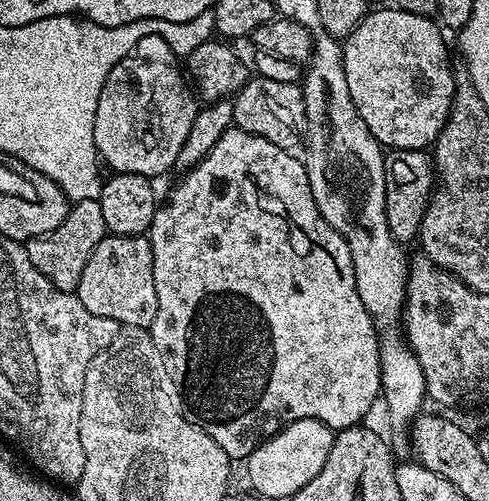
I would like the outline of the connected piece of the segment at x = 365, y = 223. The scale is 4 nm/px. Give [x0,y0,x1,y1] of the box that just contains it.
[301,32,427,451]

